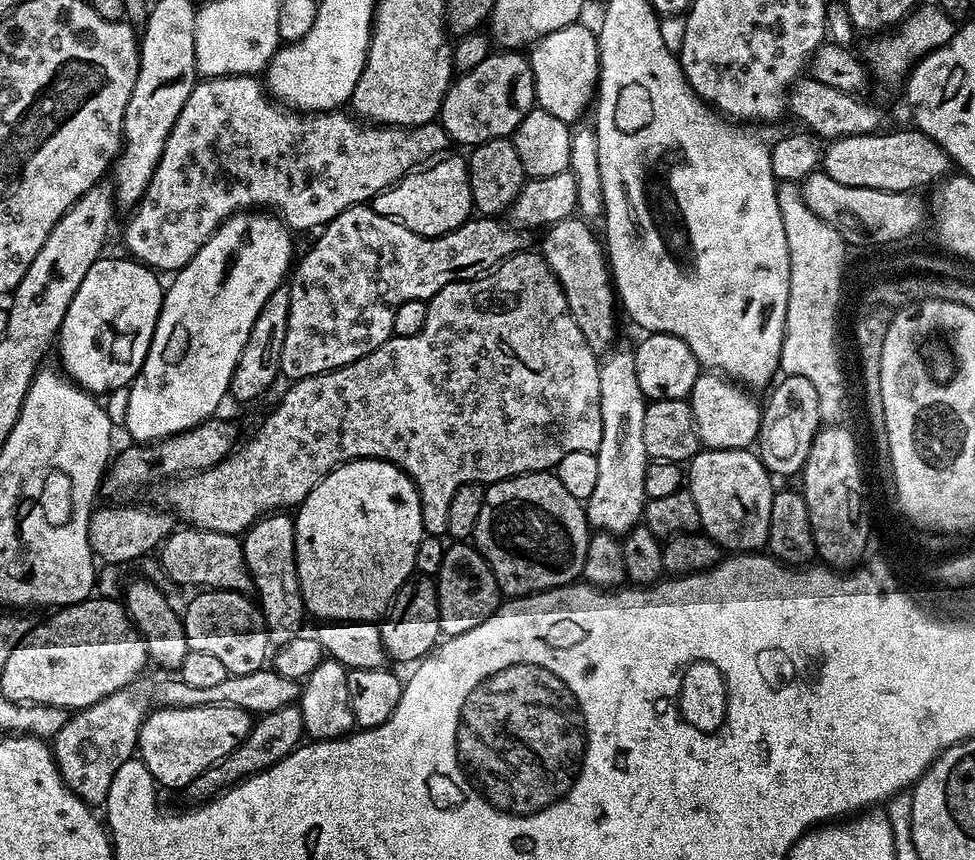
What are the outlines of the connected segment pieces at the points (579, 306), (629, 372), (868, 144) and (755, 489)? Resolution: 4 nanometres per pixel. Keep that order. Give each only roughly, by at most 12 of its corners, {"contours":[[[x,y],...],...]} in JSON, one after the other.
{"contours":[[[589,221],[548,225],[542,255],[597,354],[618,297]],[[635,351],[599,361],[602,442],[589,525],[641,523],[649,466]],[[915,126],[839,136],[822,170],[842,186],[924,190],[950,172]],[[747,448],[701,450],[686,490],[732,554],[770,534],[773,477]]]}

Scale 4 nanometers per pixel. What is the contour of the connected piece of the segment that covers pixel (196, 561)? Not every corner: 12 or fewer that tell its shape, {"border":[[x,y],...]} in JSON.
{"border":[[175,529],[158,557],[178,584],[249,595],[243,543]]}

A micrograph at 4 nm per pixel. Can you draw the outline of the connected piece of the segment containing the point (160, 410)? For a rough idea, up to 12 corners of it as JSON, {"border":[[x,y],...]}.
{"border":[[233,212],[171,277],[122,428],[219,413],[293,267],[288,225]]}

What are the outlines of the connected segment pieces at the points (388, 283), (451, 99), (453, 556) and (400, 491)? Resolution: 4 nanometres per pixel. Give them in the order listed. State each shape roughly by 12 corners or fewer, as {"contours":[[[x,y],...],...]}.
{"contours":[[[356,204],[291,273],[280,372],[370,354],[402,302],[521,251],[470,218],[444,236]],[[493,51],[446,90],[438,123],[475,146],[536,104],[527,55]],[[468,542],[444,549],[440,631],[466,634],[502,593]],[[340,464],[294,512],[317,621],[379,621],[426,535],[412,479]]]}

